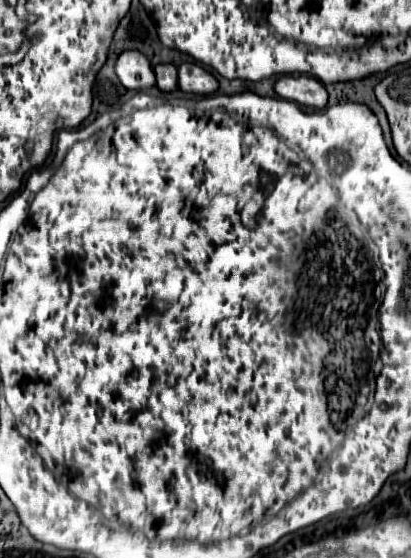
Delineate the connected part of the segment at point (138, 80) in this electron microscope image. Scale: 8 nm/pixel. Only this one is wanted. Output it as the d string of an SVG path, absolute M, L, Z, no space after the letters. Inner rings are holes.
M128 50L118 56L116 76L128 90L146 90L156 84L148 58L136 50Z

